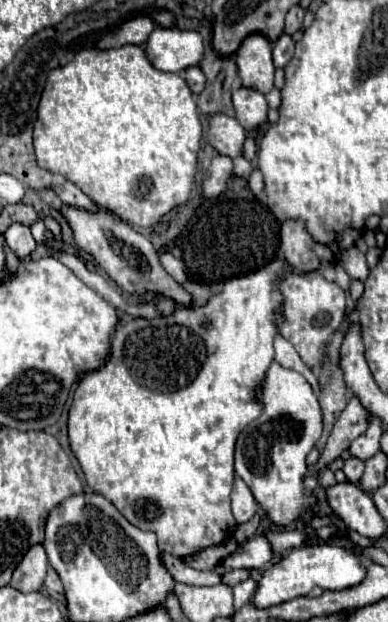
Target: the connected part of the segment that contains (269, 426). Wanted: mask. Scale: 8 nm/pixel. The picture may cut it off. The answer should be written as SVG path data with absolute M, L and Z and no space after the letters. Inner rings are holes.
M277 362L265 372L255 398L263 404L257 420L247 424L235 444L235 476L239 476L253 492L255 500L277 526L295 522L305 508L317 510L317 498L303 494L305 458L315 446L323 430L323 414L317 394L309 382L295 370L287 370Z

